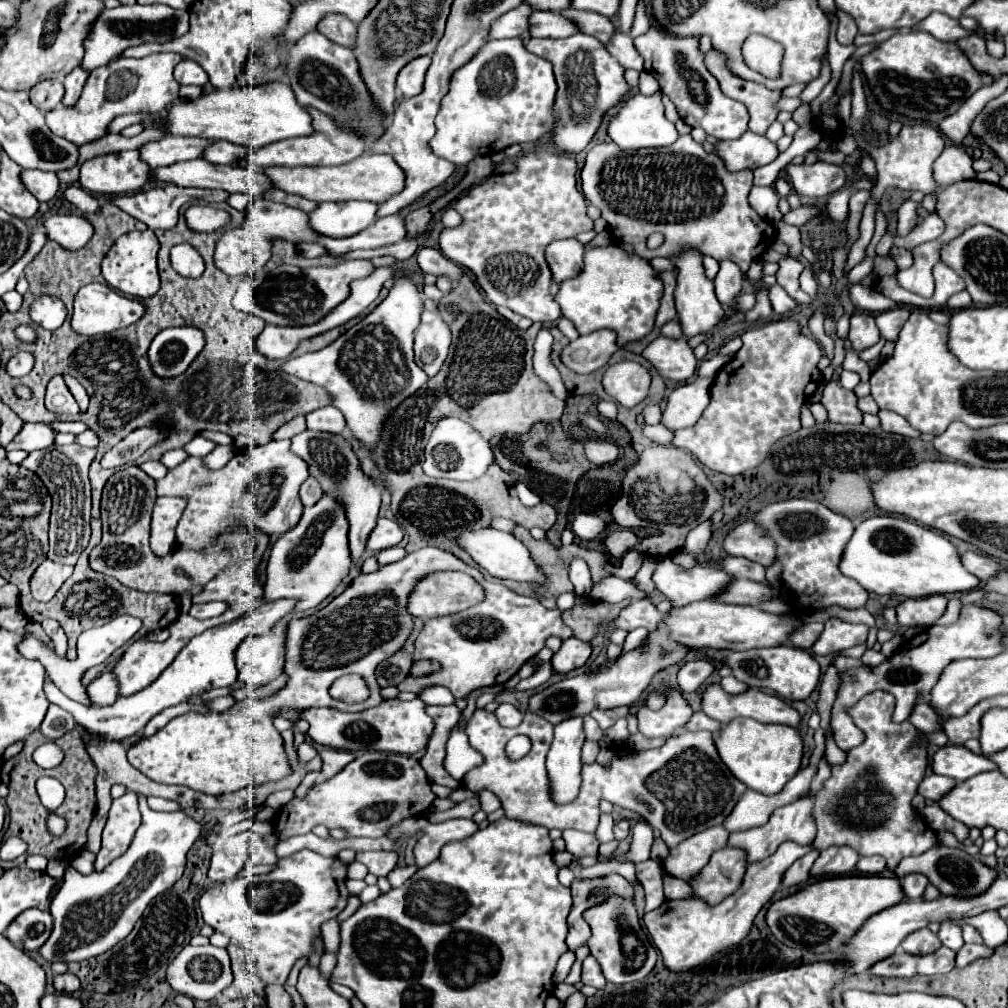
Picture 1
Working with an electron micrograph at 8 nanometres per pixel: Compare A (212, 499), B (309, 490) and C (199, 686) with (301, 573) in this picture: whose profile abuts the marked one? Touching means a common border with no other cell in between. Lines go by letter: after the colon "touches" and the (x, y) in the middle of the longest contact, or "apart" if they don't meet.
A: touches (295, 524)
B: touches (314, 503)
C: touches (285, 598)

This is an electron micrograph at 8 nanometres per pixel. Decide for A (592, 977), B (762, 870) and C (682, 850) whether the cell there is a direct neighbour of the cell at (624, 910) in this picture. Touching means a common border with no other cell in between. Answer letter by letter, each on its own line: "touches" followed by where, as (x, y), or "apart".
A: touches (600, 967)
B: touches (654, 946)
C: apart

